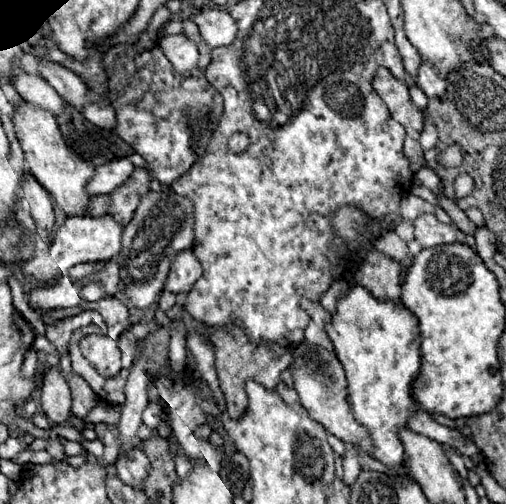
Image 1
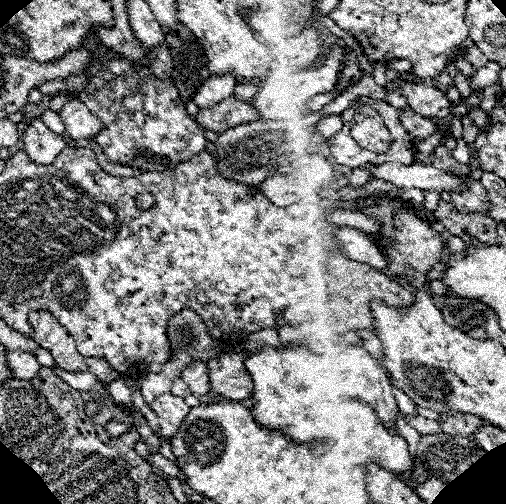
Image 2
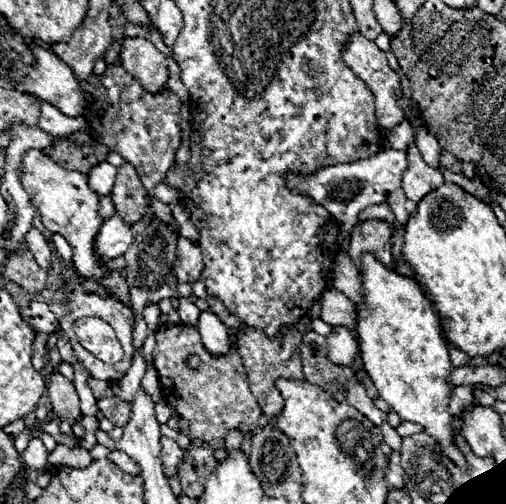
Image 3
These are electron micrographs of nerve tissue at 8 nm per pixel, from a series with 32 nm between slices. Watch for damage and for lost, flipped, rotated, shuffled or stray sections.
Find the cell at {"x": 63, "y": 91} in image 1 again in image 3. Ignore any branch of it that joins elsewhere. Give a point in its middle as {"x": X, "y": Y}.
{"x": 56, "y": 123}

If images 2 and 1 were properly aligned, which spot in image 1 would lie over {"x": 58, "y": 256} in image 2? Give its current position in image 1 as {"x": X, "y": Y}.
{"x": 317, "y": 78}

